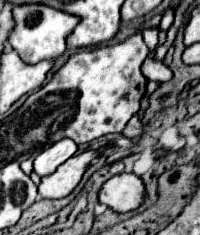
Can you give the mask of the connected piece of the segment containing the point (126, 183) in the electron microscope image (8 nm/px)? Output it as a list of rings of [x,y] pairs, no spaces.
[[[135,173],[113,175],[99,191],[99,201],[117,213],[129,213],[143,205],[147,189],[141,177]]]

